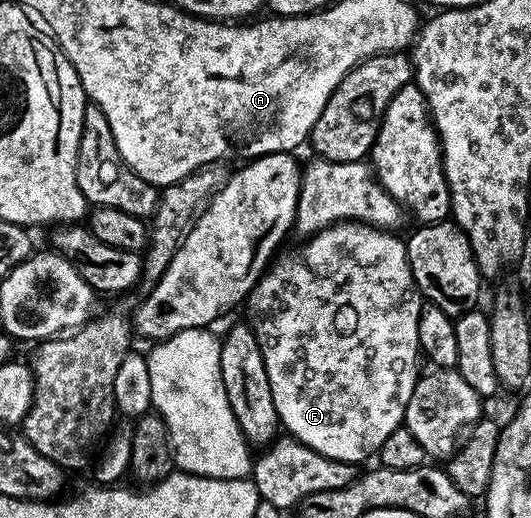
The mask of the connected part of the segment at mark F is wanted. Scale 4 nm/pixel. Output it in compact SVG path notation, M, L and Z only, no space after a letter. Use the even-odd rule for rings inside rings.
M341 220L337 224L331 224L314 236L306 237L302 241L303 245L291 257L279 256L259 277L258 284L252 288L245 301L245 320L250 324L265 358L265 370L269 374L269 386L273 390L273 406L277 406L280 425L302 444L317 450L317 454L356 466L362 465L362 460L367 460L370 456L372 459L378 453L381 442L385 442L385 438L389 438L389 434L393 434L393 430L404 423L406 406L413 395L415 382L421 375L417 322L424 301L411 273L406 243L402 239L398 240L395 235L394 231L375 228L372 224L361 224L357 220Z

